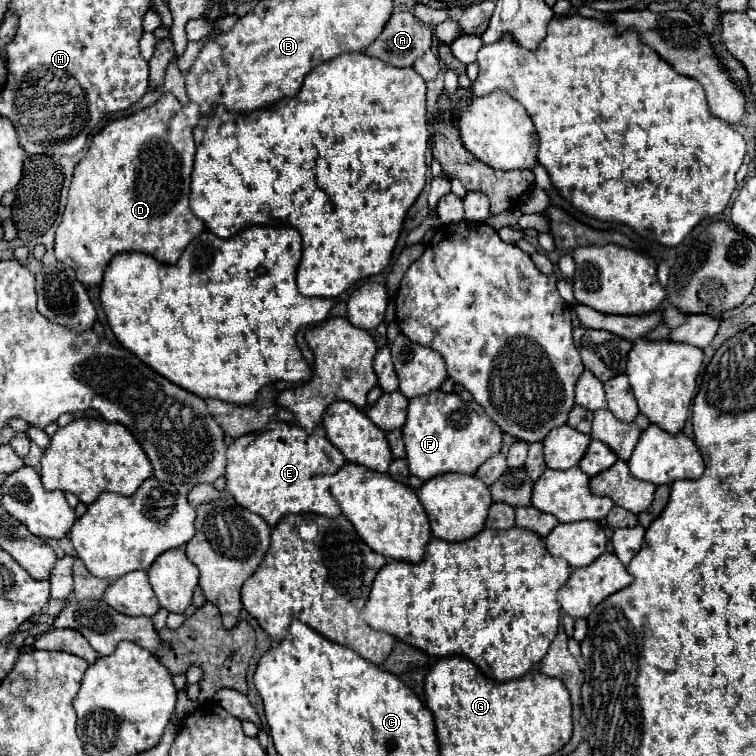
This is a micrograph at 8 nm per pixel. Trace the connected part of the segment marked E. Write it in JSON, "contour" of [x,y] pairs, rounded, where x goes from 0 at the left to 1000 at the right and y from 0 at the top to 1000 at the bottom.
{"contour":[[[362,557],[362,563],[344,573],[310,581],[299,602],[299,647],[323,673],[344,681],[357,697],[384,679],[421,679],[429,684],[452,679],[437,655],[437,631],[458,612],[458,604],[434,583],[426,562],[405,573],[399,565]]]}

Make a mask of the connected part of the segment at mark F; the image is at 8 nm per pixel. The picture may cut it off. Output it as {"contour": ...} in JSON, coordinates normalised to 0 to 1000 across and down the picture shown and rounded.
{"contour":[[[582,515],[542,528],[532,573],[542,626],[558,636],[587,626],[630,626],[646,604],[661,599],[667,575],[630,530],[614,530],[603,520],[587,520]]]}

